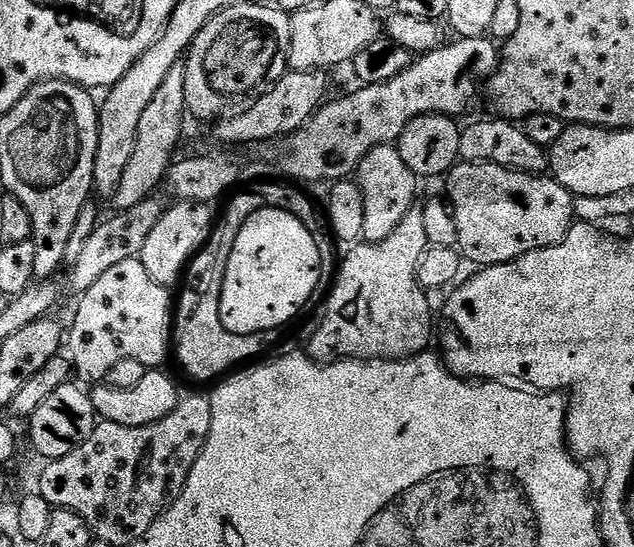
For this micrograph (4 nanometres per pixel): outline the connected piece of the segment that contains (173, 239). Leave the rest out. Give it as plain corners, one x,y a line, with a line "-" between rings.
180,201
174,202
175,206
164,208
157,227
141,247
139,262
149,271
149,276
157,283
168,287
175,287
180,284
181,278
191,258
198,253
199,248
209,239
211,230
215,228
217,213
206,201

